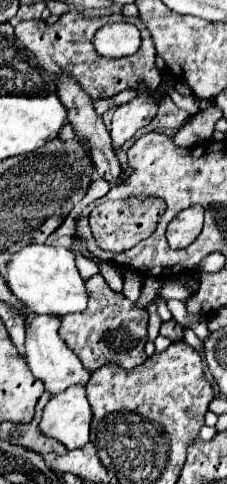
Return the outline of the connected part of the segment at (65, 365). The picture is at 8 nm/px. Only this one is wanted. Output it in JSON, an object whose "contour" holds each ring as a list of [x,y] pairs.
{"contour":[[[29,314],[27,318],[27,340],[25,340],[25,348],[27,348],[27,364],[29,370],[33,372],[33,376],[37,380],[41,380],[45,384],[45,390],[55,396],[59,392],[65,392],[69,386],[75,384],[85,384],[89,380],[89,370],[85,370],[85,366],[81,364],[81,360],[77,358],[77,354],[65,344],[65,340],[57,334],[59,330],[59,318],[57,316],[39,316],[39,314]]]}

